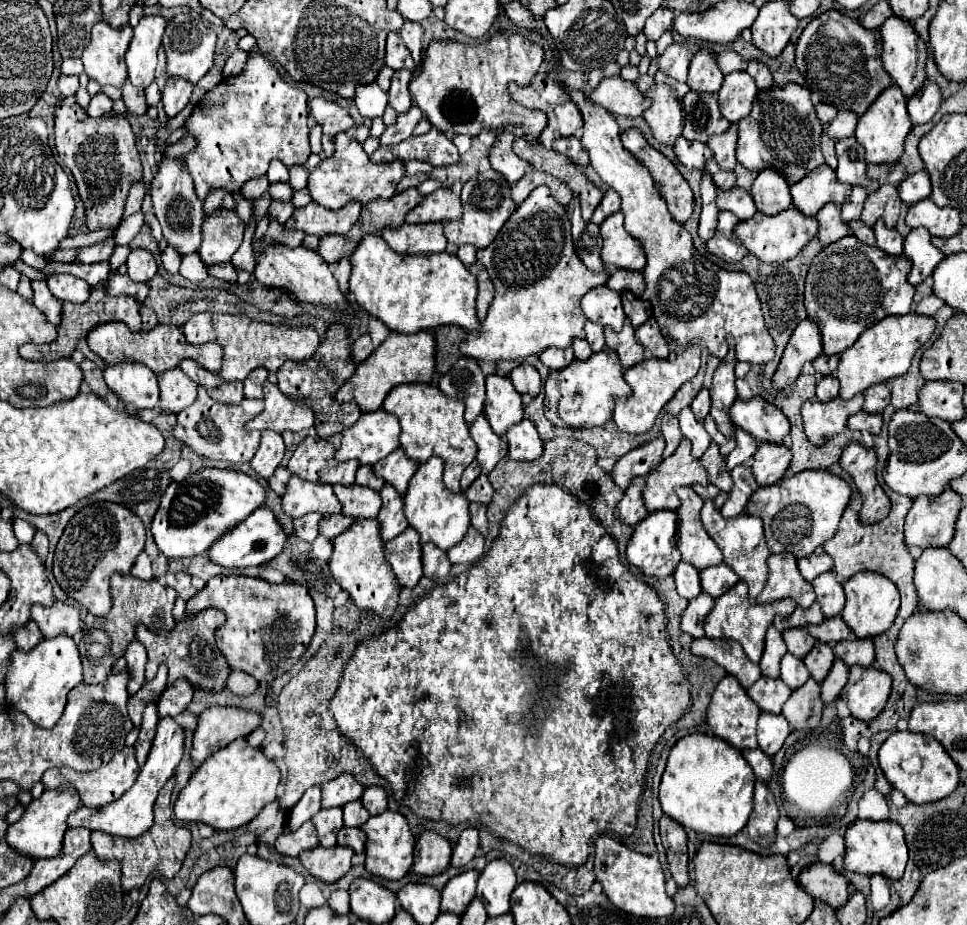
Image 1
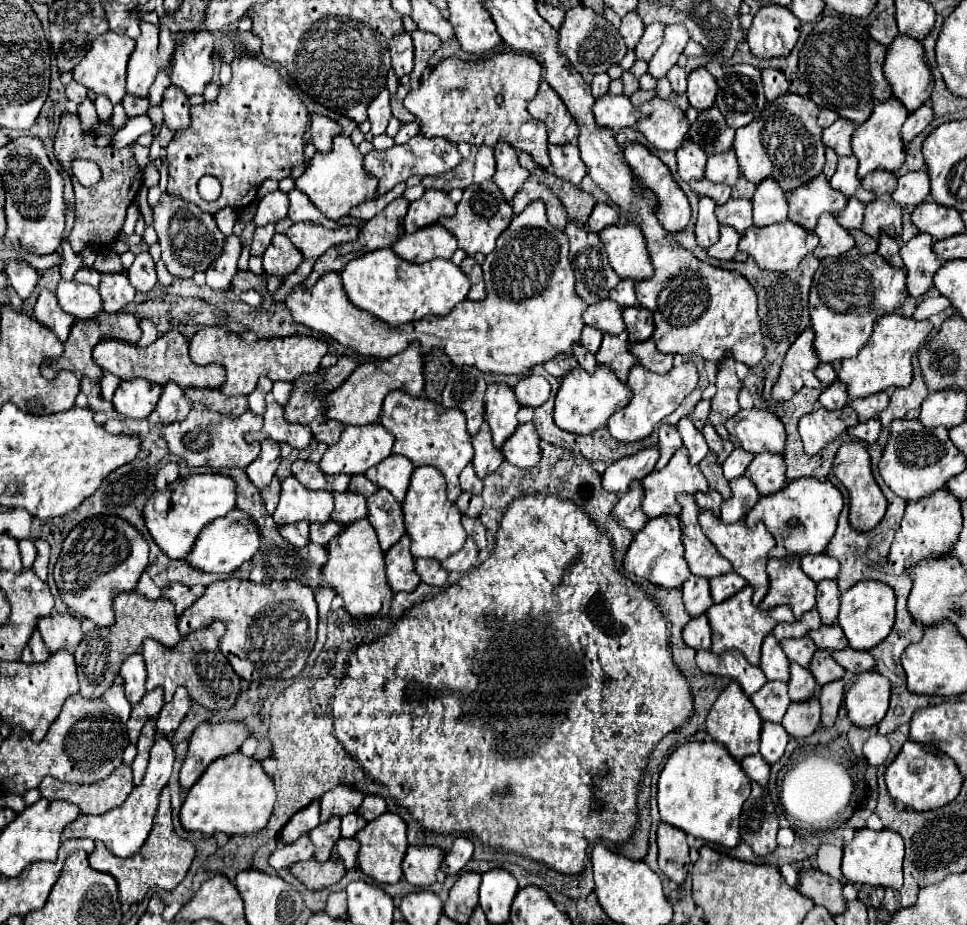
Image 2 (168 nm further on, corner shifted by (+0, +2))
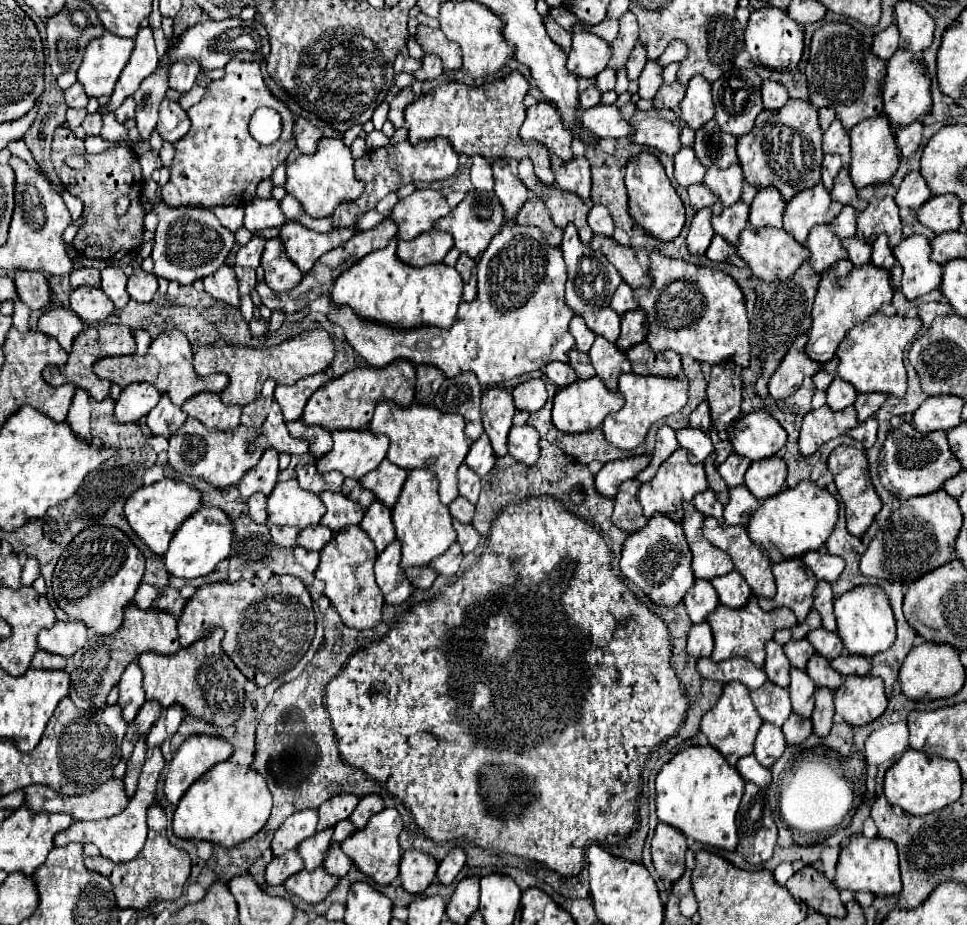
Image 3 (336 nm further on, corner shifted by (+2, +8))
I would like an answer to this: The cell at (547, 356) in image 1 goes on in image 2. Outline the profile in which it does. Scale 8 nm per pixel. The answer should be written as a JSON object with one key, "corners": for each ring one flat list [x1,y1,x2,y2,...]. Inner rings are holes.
{"corners":[[556,357,554,361,548,361,546,365,544,365,544,369,550,373,550,375,554,375,556,379,562,379,566,373,570,373,572,369,576,369,578,367,578,361,574,359,574,357]]}

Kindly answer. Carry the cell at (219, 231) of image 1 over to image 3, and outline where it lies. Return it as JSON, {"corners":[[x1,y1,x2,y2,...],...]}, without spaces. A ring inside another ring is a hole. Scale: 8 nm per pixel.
{"corners":[[230,265,220,267,220,271,216,271,216,275,208,275,208,279,204,279,204,289,214,299,220,299,234,307,238,307,238,303,240,303,234,267,230,267]]}

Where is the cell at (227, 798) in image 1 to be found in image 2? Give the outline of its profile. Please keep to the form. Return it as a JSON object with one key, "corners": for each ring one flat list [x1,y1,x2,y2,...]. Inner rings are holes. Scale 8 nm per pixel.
{"corners":[[238,751,212,763,188,791,180,809,180,825,186,831,200,831,204,835,226,833,232,837,256,833,268,823,274,801,276,791,272,779,262,771,256,759,246,757]]}

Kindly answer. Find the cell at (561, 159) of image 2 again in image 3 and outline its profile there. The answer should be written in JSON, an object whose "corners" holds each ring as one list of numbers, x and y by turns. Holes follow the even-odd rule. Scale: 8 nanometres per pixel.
{"corners":[[552,155,552,171,556,177,554,183,560,189,572,191,572,193,580,195,582,199,590,197,590,163,584,155,572,157,568,163,564,163,562,159,556,159,556,155]]}

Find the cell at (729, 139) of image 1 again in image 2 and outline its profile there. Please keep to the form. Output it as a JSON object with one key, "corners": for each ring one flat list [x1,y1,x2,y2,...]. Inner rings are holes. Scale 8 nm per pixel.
{"corners":[[734,151,722,153,722,157,708,157,708,165,706,165,708,181,726,183,726,185,734,187,738,177,740,177,740,167,738,167]]}

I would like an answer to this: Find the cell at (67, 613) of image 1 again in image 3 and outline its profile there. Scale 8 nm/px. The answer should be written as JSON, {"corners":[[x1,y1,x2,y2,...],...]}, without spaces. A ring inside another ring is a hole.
{"corners":[[56,621,50,629,40,631,38,645,48,653,72,657,86,643,86,627,80,621]]}

